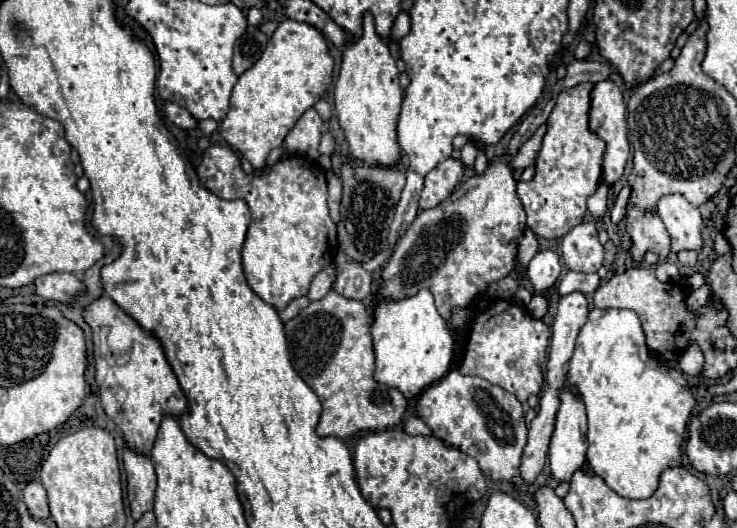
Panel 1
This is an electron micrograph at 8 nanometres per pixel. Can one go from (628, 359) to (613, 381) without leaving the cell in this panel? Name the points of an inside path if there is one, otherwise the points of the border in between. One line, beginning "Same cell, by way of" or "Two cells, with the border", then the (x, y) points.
Same cell, by way of (620, 370)

